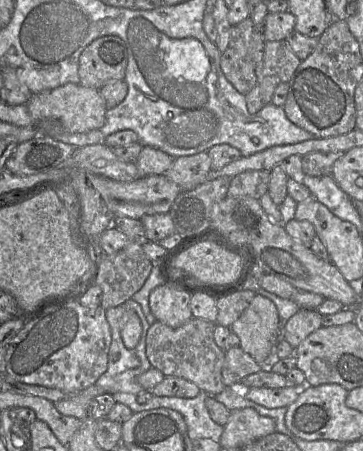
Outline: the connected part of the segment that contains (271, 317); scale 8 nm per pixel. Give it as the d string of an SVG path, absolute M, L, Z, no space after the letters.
M256 294L239 318L230 326L239 338L239 346L262 366L274 359L274 346L278 342L279 315L276 305L265 296Z

